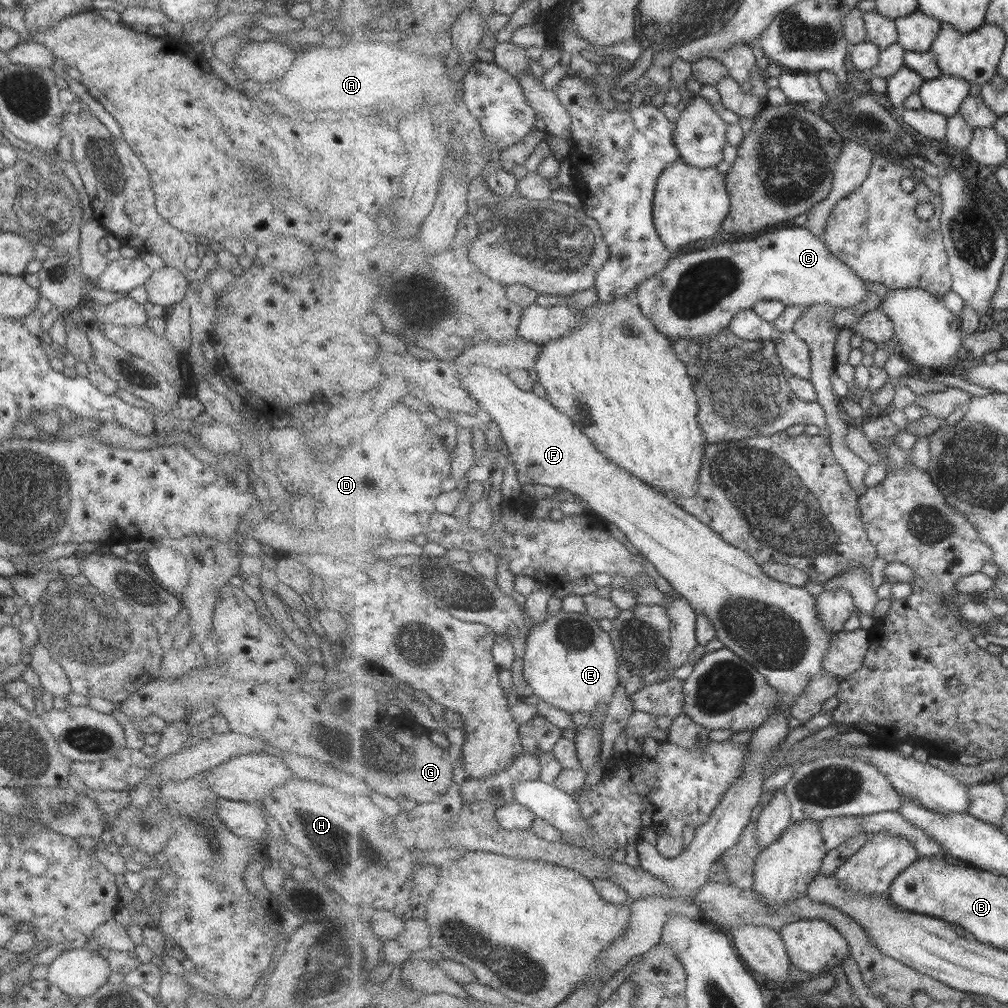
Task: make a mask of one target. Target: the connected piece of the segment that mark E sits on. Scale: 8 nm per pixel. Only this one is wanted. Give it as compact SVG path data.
M561 610L542 623L531 624L525 654L522 657L525 661L525 679L533 688L534 694L569 714L592 713L599 705L609 706L612 696L624 681L617 676L620 667L619 655L610 633L605 632L595 618L577 612Z

